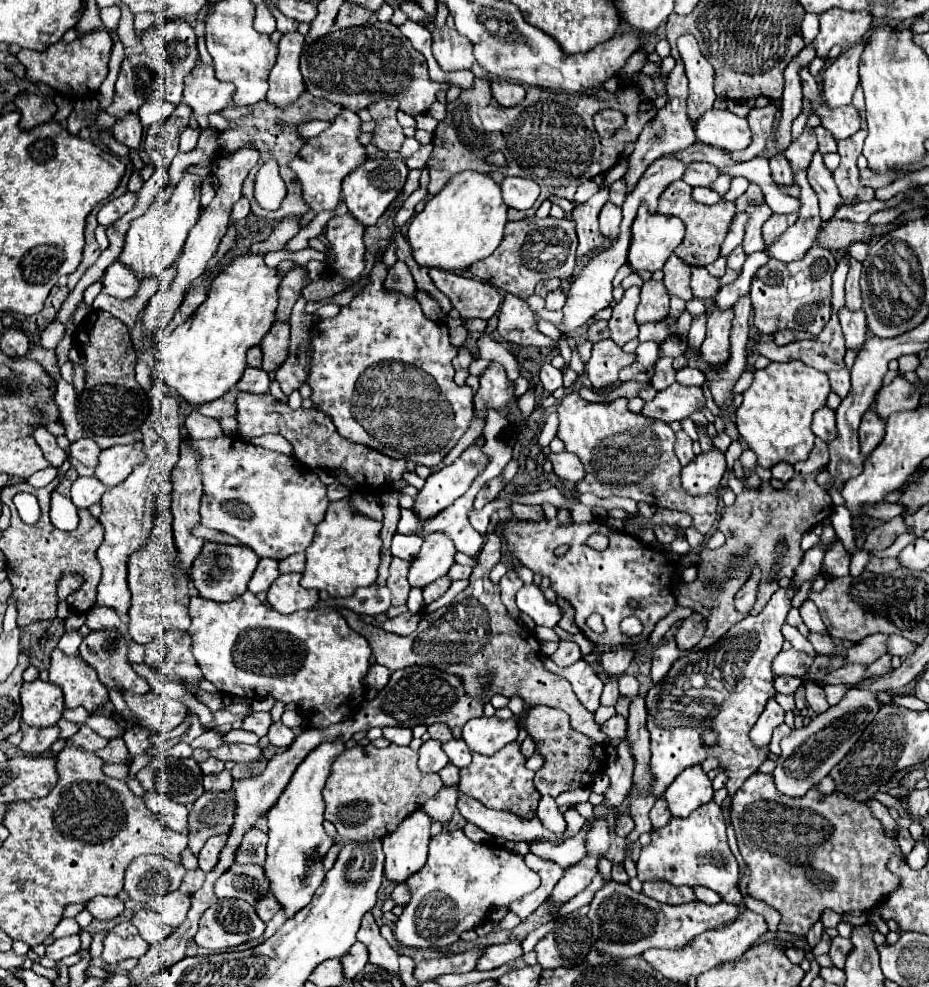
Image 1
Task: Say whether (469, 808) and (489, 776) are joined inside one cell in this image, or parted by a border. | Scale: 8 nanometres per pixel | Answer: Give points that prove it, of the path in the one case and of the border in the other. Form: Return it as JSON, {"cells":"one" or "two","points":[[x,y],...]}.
{"cells":"two","points":[[459,792],[479,800],[484,806],[494,810],[510,811],[524,818],[532,818],[532,816],[536,815]]}

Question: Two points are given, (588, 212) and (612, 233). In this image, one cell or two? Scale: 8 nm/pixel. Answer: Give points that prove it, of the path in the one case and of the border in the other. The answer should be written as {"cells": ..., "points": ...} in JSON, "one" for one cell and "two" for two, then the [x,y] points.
{"cells":"two","points":[[607,242],[607,238],[600,232],[598,216],[604,204],[609,201]]}

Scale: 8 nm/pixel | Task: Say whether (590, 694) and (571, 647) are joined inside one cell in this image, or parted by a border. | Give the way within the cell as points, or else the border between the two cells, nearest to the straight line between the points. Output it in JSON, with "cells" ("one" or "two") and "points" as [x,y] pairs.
{"cells":"two","points":[[550,657],[552,659],[552,662],[554,662],[554,664],[557,667],[570,667],[572,666],[572,664],[578,662],[578,660],[583,659]]}

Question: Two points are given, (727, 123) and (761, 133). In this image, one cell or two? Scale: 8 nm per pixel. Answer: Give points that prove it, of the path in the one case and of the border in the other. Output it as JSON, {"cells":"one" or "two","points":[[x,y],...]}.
{"cells":"two","points":[[728,151],[740,151],[744,148],[747,148],[751,144],[751,130],[747,118]]}

